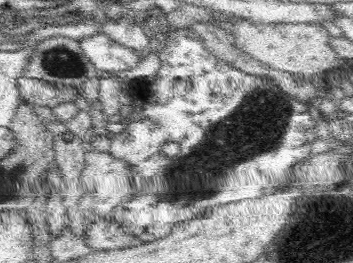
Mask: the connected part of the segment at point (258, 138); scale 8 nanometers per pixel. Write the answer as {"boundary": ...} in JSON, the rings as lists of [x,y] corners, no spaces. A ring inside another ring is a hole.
{"boundary":[[[169,29],[169,32],[165,35],[164,41],[166,47],[165,49],[158,50],[156,54],[160,58],[161,67],[154,75],[154,77],[146,77],[144,83],[146,83],[146,101],[151,108],[154,109],[152,113],[144,113],[142,121],[136,119],[136,113],[132,113],[125,120],[126,129],[122,133],[112,135],[110,141],[110,155],[118,160],[124,160],[132,166],[132,171],[130,171],[130,176],[132,176],[132,182],[134,182],[134,188],[136,188],[136,193],[130,197],[130,201],[114,207],[112,215],[107,221],[126,223],[122,226],[126,226],[126,230],[130,230],[130,234],[138,238],[138,243],[151,242],[156,238],[162,236],[167,236],[173,227],[178,225],[180,222],[188,221],[189,219],[200,217],[196,215],[198,211],[202,213],[209,208],[214,206],[229,204],[232,202],[242,201],[245,199],[261,198],[262,196],[267,196],[277,192],[278,189],[284,187],[286,183],[286,175],[292,173],[292,167],[296,167],[298,163],[305,160],[311,155],[310,150],[312,145],[314,145],[315,139],[318,137],[315,132],[315,113],[306,105],[298,99],[286,94],[281,90],[274,80],[269,76],[257,76],[250,75],[249,73],[244,73],[230,65],[228,63],[218,60],[210,51],[204,48],[204,41],[194,34],[192,31],[186,29]],[[166,141],[176,141],[180,145],[180,155],[176,159],[166,159],[162,153],[160,153],[160,148]]]}

